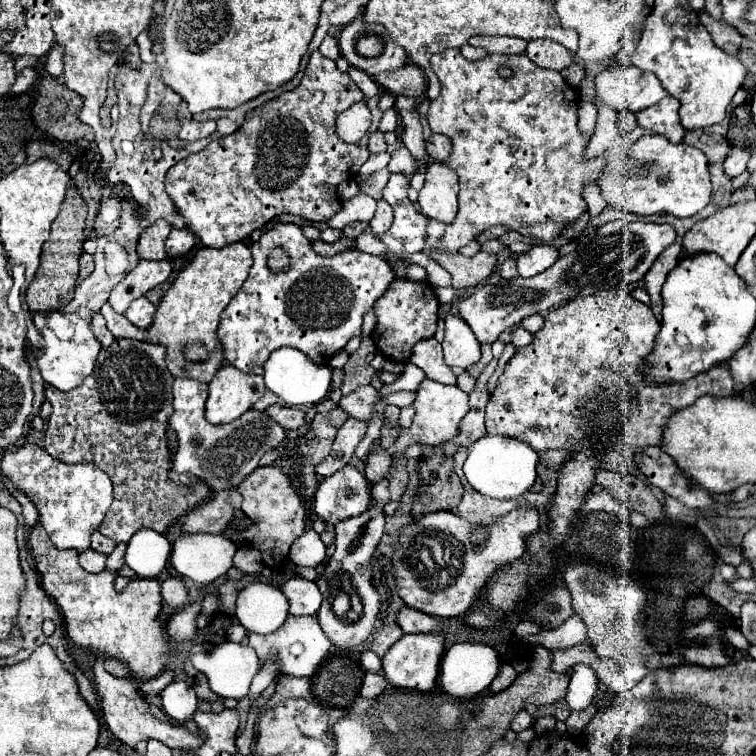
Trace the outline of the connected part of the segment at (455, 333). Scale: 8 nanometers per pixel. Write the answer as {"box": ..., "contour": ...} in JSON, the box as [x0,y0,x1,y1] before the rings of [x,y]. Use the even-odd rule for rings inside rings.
{"box":[442,312,482,370],"contour":[[[448,312],[444,320],[446,320],[446,336],[442,342],[444,360],[450,368],[460,366],[466,370],[480,360],[482,356],[480,342],[476,340],[474,332],[460,316]]]}

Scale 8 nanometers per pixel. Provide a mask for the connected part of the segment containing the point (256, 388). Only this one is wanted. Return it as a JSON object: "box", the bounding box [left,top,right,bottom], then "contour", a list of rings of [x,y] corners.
{"box":[206,364,266,424],"contour":[[[224,364],[210,382],[206,402],[206,418],[212,424],[226,424],[240,418],[262,398],[266,386],[262,376],[246,374],[234,366]]]}

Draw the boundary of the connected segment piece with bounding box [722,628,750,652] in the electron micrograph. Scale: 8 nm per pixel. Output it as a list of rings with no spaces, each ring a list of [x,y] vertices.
[[[730,628],[730,630],[726,630],[724,634],[724,640],[728,640],[734,648],[738,648],[738,650],[742,650],[742,652],[748,652],[748,648],[750,648],[750,642],[742,636],[742,632],[740,630],[736,630],[736,628]]]

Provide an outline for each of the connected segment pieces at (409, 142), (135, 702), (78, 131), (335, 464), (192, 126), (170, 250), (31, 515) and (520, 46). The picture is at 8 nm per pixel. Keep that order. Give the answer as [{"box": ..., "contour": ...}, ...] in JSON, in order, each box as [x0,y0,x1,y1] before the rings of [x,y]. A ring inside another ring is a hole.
[{"box":[400,112,426,162],"contour":[[[400,112],[402,122],[404,122],[404,144],[410,150],[410,154],[414,158],[418,158],[420,162],[426,160],[426,138],[422,136],[422,126],[420,126],[420,118],[414,116],[412,112]]]},{"box":[92,658,202,750],"contour":[[[98,658],[94,664],[94,680],[92,680],[96,694],[100,698],[100,710],[104,714],[104,720],[110,728],[110,732],[122,740],[128,746],[136,746],[142,740],[160,740],[162,744],[166,744],[172,750],[192,750],[202,746],[202,732],[190,732],[184,724],[174,724],[174,722],[162,722],[158,718],[154,718],[152,714],[144,712],[144,708],[148,708],[148,704],[144,702],[144,698],[138,694],[138,684],[130,678],[116,678],[112,674],[108,674],[104,670],[104,660]]]},{"box":[32,76,94,142],"contour":[[[52,76],[40,80],[36,104],[32,108],[32,116],[38,128],[62,142],[74,142],[78,138],[94,142],[92,128],[86,128],[86,124],[80,124],[78,120],[80,110],[82,96],[78,96],[78,92],[70,92],[66,84]]]},{"box":[316,418,366,476],"contour":[[[348,418],[342,424],[342,428],[338,430],[338,436],[334,440],[334,446],[332,446],[330,456],[322,464],[316,466],[316,472],[320,476],[332,476],[340,468],[344,468],[352,460],[354,450],[362,442],[364,436],[366,436],[366,424],[362,424],[360,420]]]},{"box":[178,120,216,142],"contour":[[[186,120],[186,122],[182,124],[182,128],[180,128],[178,138],[186,140],[186,142],[192,142],[192,140],[200,140],[200,138],[210,136],[214,130],[216,130],[216,122],[214,122],[214,120],[208,120],[208,122]]]},{"box":[166,228,196,256],"contour":[[[172,228],[168,240],[166,240],[166,254],[168,256],[182,256],[188,254],[196,244],[196,238],[190,230],[178,230]]]},{"box":[6,480,38,528],"contour":[[[6,480],[6,488],[12,492],[12,496],[20,502],[20,506],[22,506],[22,516],[24,516],[24,524],[28,526],[28,528],[32,528],[36,522],[38,522],[38,512],[36,512],[36,506],[18,490],[18,488],[14,488],[8,480]]]},{"box":[468,36,528,54],"contour":[[[474,36],[468,44],[484,48],[488,54],[524,54],[528,40],[510,36]]]}]

